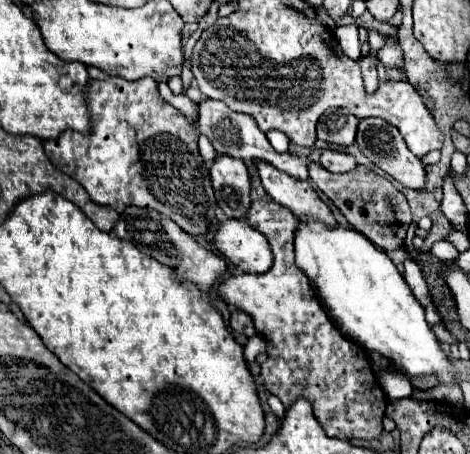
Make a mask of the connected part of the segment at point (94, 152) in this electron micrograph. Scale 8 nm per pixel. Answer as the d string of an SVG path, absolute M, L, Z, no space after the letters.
M117 76L105 80L89 80L87 84L87 104L91 110L93 132L77 134L73 130L63 132L57 140L47 140L45 154L47 158L67 176L75 178L99 206L113 208L115 212L123 212L127 206L139 206L147 210L157 210L163 216L177 222L181 230L191 234L193 238L203 234L213 234L219 226L217 220L217 202L211 186L209 170L197 150L197 122L191 124L179 110L175 110L169 102L165 102L157 90L157 82L153 78L141 78L137 82L129 82Z

